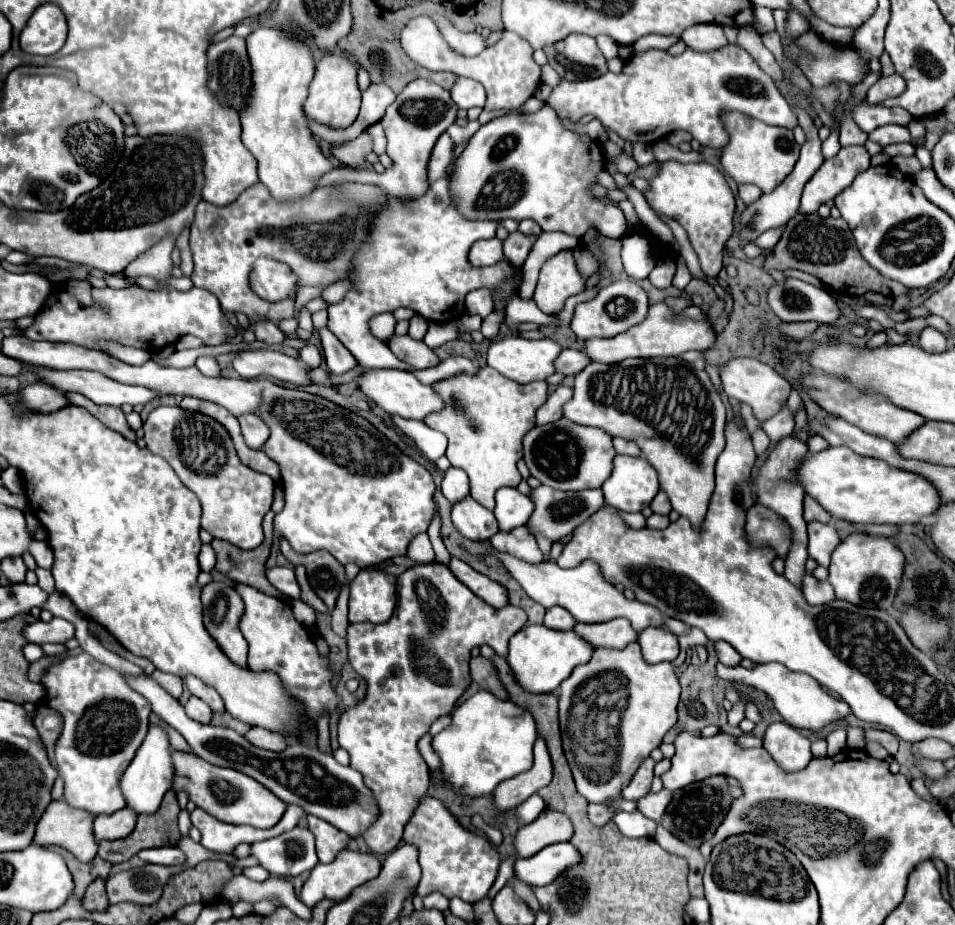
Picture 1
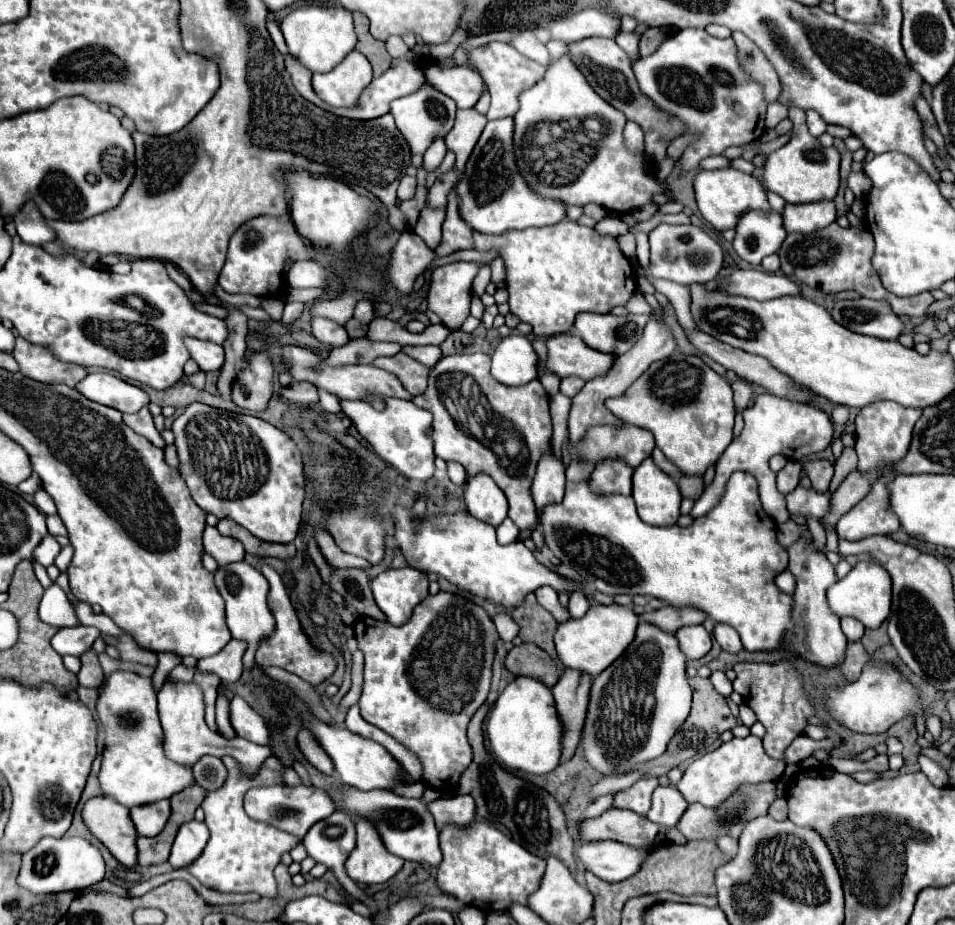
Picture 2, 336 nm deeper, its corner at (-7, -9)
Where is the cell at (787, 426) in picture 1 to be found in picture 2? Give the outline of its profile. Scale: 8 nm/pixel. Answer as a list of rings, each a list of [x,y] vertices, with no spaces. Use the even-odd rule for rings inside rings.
[[[789,461],[779,473],[777,473],[777,489],[781,493],[789,493],[799,485],[799,473],[801,473],[801,463]]]

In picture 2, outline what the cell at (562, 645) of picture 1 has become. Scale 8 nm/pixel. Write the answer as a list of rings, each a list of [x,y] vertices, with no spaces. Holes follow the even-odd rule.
[[[595,603],[581,619],[569,619],[567,623],[559,625],[555,633],[555,647],[557,647],[559,659],[563,661],[565,667],[577,667],[597,677],[615,659],[623,655],[623,651],[635,639],[637,625],[639,625],[639,615],[631,607],[623,607],[615,603],[613,605]]]

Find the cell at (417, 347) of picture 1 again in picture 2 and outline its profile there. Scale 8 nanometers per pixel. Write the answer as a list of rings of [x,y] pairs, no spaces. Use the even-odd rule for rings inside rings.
[[[407,345],[403,347],[403,353],[413,357],[415,361],[427,365],[427,367],[433,367],[443,355],[441,355],[441,349],[439,347],[433,347],[433,345],[427,345],[427,347],[413,347],[413,345]]]

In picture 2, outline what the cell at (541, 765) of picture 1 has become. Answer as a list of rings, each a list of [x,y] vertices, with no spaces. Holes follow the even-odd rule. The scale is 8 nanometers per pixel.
[[[565,669],[559,683],[551,689],[559,717],[565,723],[565,737],[563,737],[563,759],[571,759],[571,755],[577,749],[579,733],[587,715],[587,703],[591,693],[593,677],[589,673],[577,671],[577,669]]]

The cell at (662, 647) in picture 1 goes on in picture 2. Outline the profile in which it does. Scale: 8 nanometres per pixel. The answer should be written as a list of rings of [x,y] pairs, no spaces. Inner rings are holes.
[[[689,625],[677,631],[677,639],[681,643],[681,651],[685,651],[687,659],[701,659],[711,649],[711,635],[703,625]]]

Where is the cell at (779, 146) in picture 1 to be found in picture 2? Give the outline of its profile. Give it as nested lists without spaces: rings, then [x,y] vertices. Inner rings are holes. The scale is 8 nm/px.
[[[790,107],[788,118],[793,123],[791,139],[777,149],[775,153],[767,155],[763,185],[781,195],[787,203],[815,203],[815,201],[829,201],[835,199],[839,189],[839,153],[835,147],[821,147],[819,141],[808,131],[805,111]]]

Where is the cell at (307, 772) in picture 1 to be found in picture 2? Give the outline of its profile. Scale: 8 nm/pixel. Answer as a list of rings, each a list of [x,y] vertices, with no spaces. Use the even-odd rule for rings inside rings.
[[[353,787],[345,789],[345,803],[347,803],[347,811],[355,817],[363,815],[367,819],[371,819],[371,823],[375,823],[375,827],[379,829],[383,843],[387,847],[387,851],[391,851],[393,855],[405,859],[405,861],[415,861],[415,863],[427,863],[431,867],[439,867],[439,863],[443,861],[441,849],[439,849],[439,831],[435,827],[433,815],[427,809],[427,803],[435,801],[441,797],[439,789],[427,787],[421,799],[407,799],[401,797],[393,791],[359,791]]]

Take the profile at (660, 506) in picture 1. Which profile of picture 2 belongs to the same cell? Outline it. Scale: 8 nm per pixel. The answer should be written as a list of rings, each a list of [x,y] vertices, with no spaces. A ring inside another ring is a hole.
[[[683,475],[679,479],[679,489],[681,489],[683,497],[691,497],[697,501],[701,497],[701,493],[705,491],[703,475]]]

